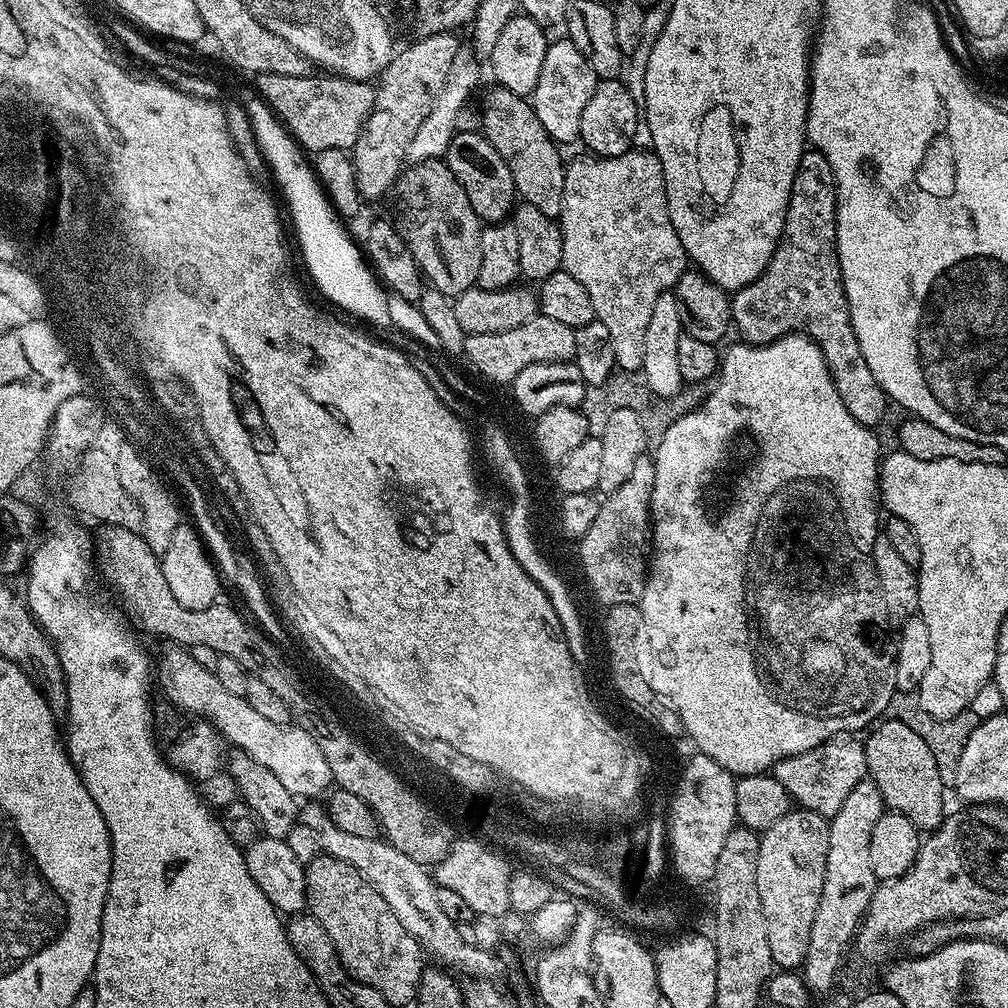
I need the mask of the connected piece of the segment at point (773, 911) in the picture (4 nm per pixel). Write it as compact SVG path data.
M807 808L790 810L760 836L758 898L762 898L766 938L777 969L796 970L804 963L810 946L810 926L814 926L814 910L818 910L822 894L827 849L828 820Z

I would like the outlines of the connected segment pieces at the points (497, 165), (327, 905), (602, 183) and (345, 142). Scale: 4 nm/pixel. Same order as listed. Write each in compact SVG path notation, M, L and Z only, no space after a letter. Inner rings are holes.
M457 131L448 144L446 163L454 178L458 178L458 186L466 190L466 198L470 198L470 206L480 221L498 224L509 219L518 200L514 178L510 178L506 162L502 162L498 150L490 146L484 135L480 132Z
M333 856L314 857L304 873L307 911L322 922L322 930L330 934L330 942L334 942L345 970L358 982L378 990L389 1005L411 1005L426 967L426 956L406 926L394 918L394 910L382 902L382 894L378 894L354 866L346 866L346 862L338 862Z
M629 150L617 156L585 155L585 160L576 160L567 165L564 170L564 189L562 190L562 210L558 217L560 233L562 234L562 268L563 271L574 274L582 286L590 293L590 302L594 306L596 319L606 326L610 333L610 342L614 346L616 366L622 372L640 372L644 344L646 343L646 325L650 322L650 313L654 310L654 302L658 302L660 295L675 289L684 272L689 271L690 261L688 251L682 246L678 238L678 230L674 230L674 222L670 222L670 210L666 202L666 178L662 174L662 162L651 150Z
M262 74L256 76L254 87L261 99L275 112L277 119L284 124L297 144L309 153L315 154L322 150L343 148L351 150L358 142L364 129L364 123L370 118L376 88L366 80L351 80L335 74L309 74L307 76L291 76L290 74Z

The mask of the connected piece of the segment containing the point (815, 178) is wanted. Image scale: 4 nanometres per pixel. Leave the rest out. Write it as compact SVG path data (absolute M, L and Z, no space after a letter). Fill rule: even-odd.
M805 150L802 154L802 158L798 162L798 170L794 174L794 182L790 190L790 202L786 210L786 222L784 223L778 246L774 250L774 254L770 258L770 262L763 274L753 284L738 290L731 297L731 323L734 325L734 332L736 330L737 334L740 335L737 337L745 344L769 344L778 338L793 334L807 336L809 340L812 340L822 350L822 354L826 358L826 366L830 370L830 378L834 382L834 390L838 390L838 398L842 398L842 406L846 406L846 410L850 410L850 415L854 417L854 422L858 422L862 426L873 430L879 429L880 419L883 418L884 411L890 408L890 401L888 395L878 386L874 374L870 374L870 366L866 366L866 358L862 358L860 347L858 346L858 338L854 334L854 326L850 322L848 299L846 298L846 290L842 282L842 270L840 269L838 250L836 249L836 183L834 182L834 170L830 170L830 162L826 162L826 158L820 152Z

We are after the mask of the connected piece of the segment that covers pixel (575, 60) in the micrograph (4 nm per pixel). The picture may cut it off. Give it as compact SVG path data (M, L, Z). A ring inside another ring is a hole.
M567 38L553 39L546 50L546 58L542 62L542 70L538 74L538 86L534 86L530 103L534 114L538 114L538 122L555 140L557 145L576 144L580 138L582 110L586 110L586 102L590 102L590 94L594 94L598 77L586 58L582 58L582 50L574 46Z

